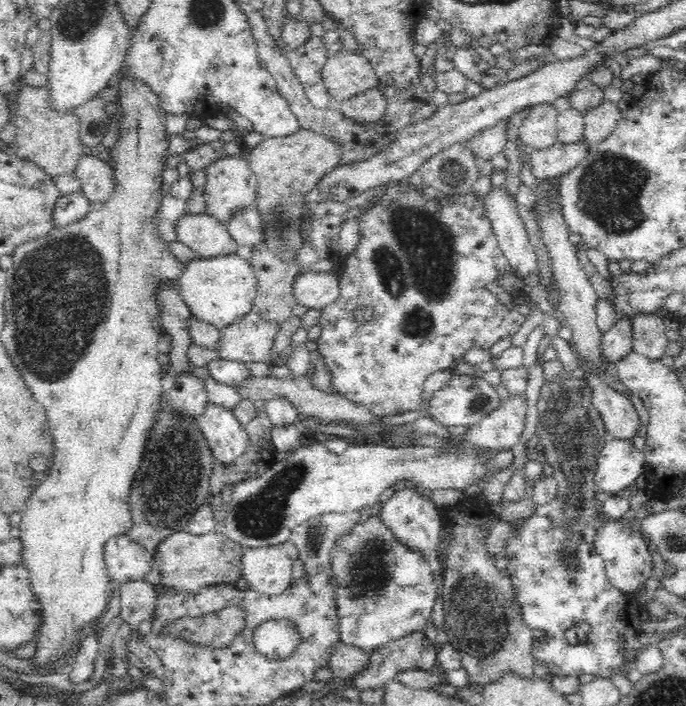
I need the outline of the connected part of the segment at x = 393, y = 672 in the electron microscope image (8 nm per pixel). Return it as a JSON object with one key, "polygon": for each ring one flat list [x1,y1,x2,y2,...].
{"polygon":[[420,627,418,630,409,632,402,638,397,638,388,642,388,644,379,646,378,649,372,651,372,667,371,670,365,672,363,676,360,676,353,687,360,690,384,687,388,682,396,679,396,676,400,672,408,670,434,670,437,668,437,652,439,651,436,642,432,642,424,627]]}

